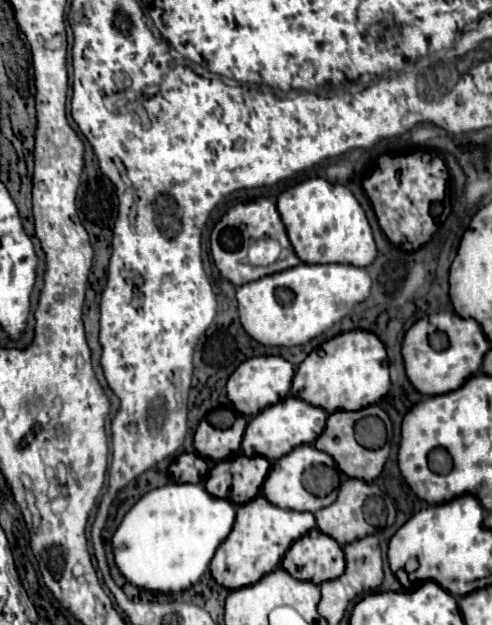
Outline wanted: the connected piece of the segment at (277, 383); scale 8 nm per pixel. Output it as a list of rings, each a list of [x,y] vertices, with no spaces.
[[[256,356],[256,358],[242,362],[232,372],[232,376],[226,382],[226,392],[228,392],[228,398],[234,404],[234,408],[242,416],[252,418],[256,414],[260,414],[264,408],[276,404],[276,400],[284,400],[288,396],[292,376],[294,376],[294,368],[284,358],[280,358],[280,356]]]

